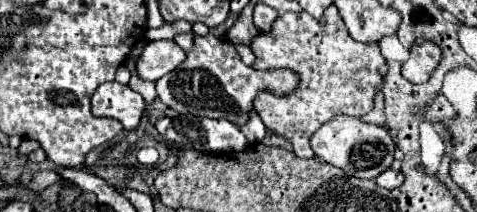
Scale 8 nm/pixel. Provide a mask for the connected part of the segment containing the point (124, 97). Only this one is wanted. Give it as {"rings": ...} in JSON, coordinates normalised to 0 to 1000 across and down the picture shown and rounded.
{"rings":[[[245,382],[216,392],[191,458],[191,524],[203,552],[233,552],[258,580],[262,608],[283,608],[304,524],[304,476],[291,439]]]}

